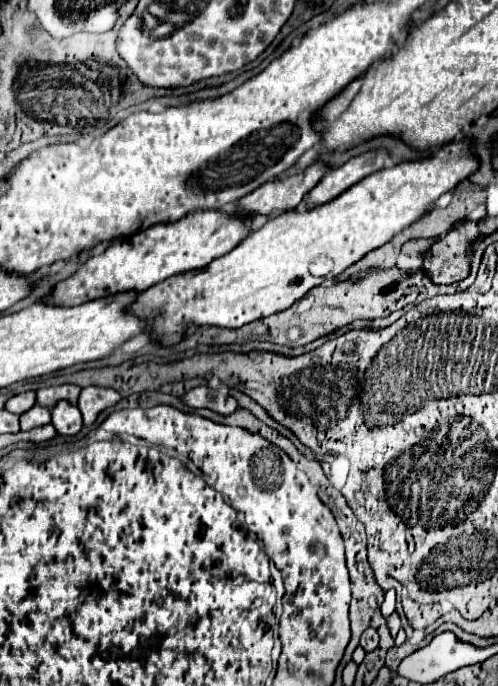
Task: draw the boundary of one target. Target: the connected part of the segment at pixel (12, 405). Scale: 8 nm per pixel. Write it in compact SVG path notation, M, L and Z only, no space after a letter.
M24 392L24 394L18 394L18 396L10 398L10 400L6 402L6 408L8 408L10 412L14 412L14 414L24 414L24 412L28 412L34 404L36 404L36 394L34 394L34 392Z

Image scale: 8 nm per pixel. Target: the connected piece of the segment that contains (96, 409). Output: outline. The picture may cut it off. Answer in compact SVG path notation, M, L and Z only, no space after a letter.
M98 386L84 388L80 394L80 400L78 400L78 408L84 416L84 424L86 426L94 424L102 410L116 406L120 400L122 400L122 396L112 388L98 388Z

